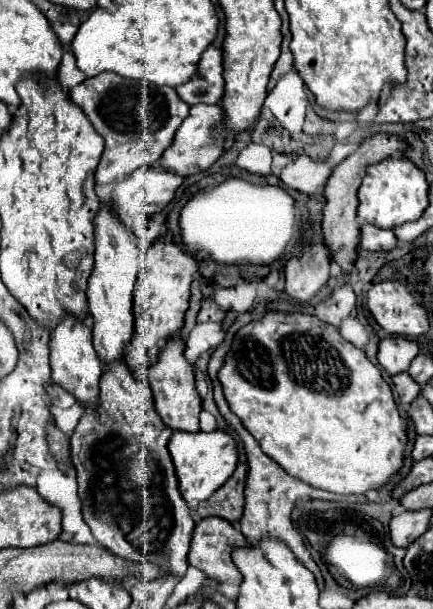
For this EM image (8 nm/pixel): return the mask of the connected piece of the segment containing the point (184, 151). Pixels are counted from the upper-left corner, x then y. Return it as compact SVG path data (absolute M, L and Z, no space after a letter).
M197 104L191 108L189 116L183 120L183 126L179 126L179 134L175 134L175 142L163 152L163 158L159 158L159 166L173 170L173 174L179 174L181 178L205 172L221 154L223 154L223 110L221 106L207 106Z

